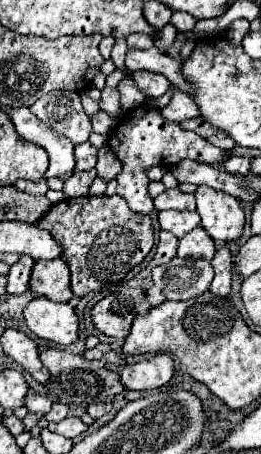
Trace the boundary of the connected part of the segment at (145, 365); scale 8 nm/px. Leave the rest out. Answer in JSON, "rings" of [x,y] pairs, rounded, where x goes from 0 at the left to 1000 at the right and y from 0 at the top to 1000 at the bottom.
{"rings":[[[605,778],[506,804],[475,804],[460,817],[460,844],[483,857],[575,861],[636,848],[667,822],[667,800],[644,778]]]}

